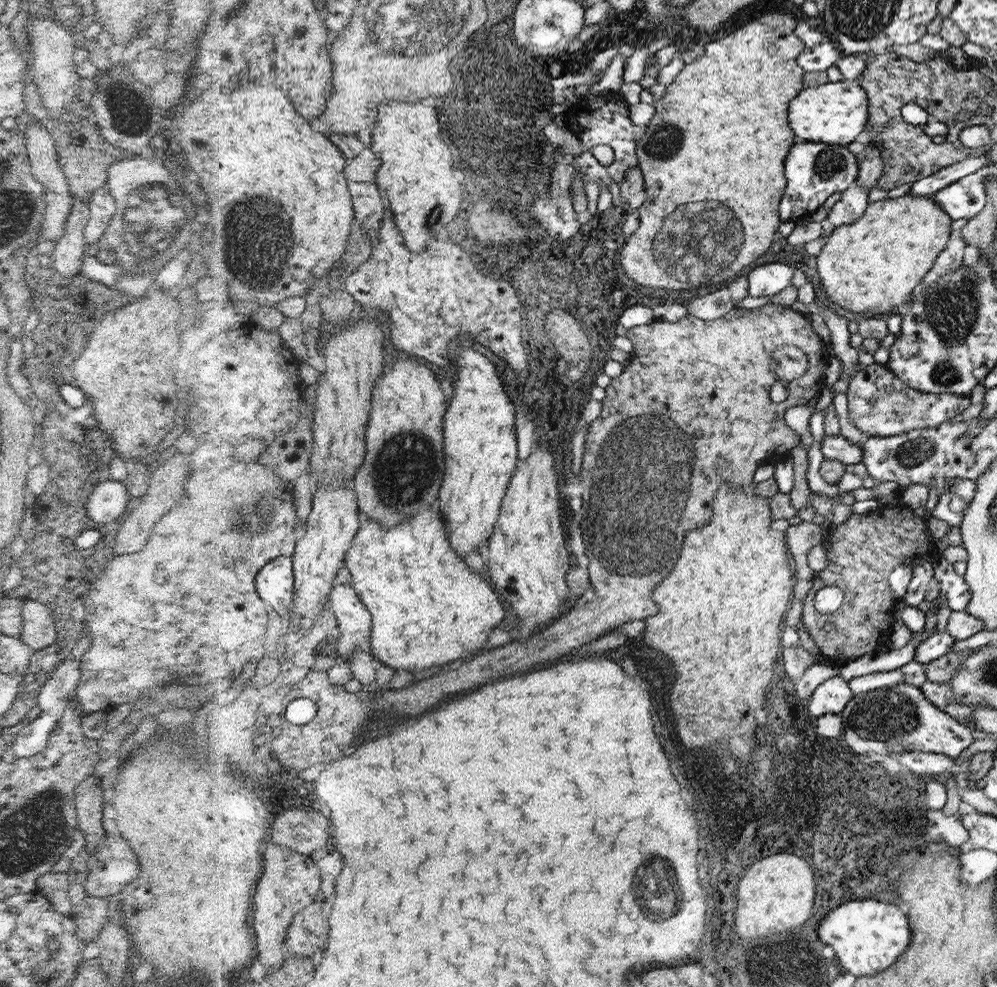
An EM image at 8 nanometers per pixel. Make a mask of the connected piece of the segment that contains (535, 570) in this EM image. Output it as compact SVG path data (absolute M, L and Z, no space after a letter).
M537 442L532 449L532 453L530 453L526 459L519 460L518 470L514 472L513 479L511 479L509 483L509 493L502 503L503 508L501 509L501 515L498 517L493 535L490 536L484 549L486 572L490 573L490 578L494 581L494 585L496 585L496 591L502 595L504 600L510 602L510 606L516 610L521 620L526 620L526 624L529 624L531 621L534 622L534 624L538 624L538 622L544 624L544 622L550 622L550 620L554 620L554 618L560 618L560 614L563 614L562 604L564 604L564 596L566 596L566 592L568 592L568 588L566 588L566 584L564 584L564 576L566 576L566 572L570 570L570 554L568 554L566 544L564 544L564 528L562 528L562 512L560 512L560 492L558 492L558 474L556 474L556 470L554 470L554 466L556 466L556 460L554 460L554 452L552 452L552 449L550 449L548 445L537 445Z

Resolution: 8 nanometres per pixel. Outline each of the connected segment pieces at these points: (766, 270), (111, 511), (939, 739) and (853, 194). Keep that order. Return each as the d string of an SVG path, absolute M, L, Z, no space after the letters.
M766 264L746 274L747 293L755 297L771 297L791 286L794 269L788 264Z
M106 480L95 486L93 494L89 497L88 517L98 524L106 524L106 522L118 524L130 500L127 484Z
M908 683L858 694L841 712L841 716L844 732L850 736L850 744L854 744L858 752L866 752L866 756L873 752L884 757L890 756L890 752L918 750L958 758L962 750L975 741L966 725L958 723L953 716L930 703L922 693L922 688Z
M852 184L842 192L840 200L829 210L822 223L822 235L830 235L838 226L852 224L858 220L869 205L868 194L872 188Z

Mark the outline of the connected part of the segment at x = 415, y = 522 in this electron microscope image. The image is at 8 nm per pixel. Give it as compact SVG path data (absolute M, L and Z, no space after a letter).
M428 506L420 514L394 527L380 525L378 519L361 514L362 528L350 550L346 565L353 575L352 585L374 616L369 648L374 655L397 670L422 672L432 666L446 666L458 658L478 652L490 630L504 618L504 606L492 586L472 572L453 546L448 521L440 506Z

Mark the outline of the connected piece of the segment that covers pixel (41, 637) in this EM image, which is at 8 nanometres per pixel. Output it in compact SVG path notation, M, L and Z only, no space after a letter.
M28 600L22 605L21 613L23 630L20 640L27 644L32 652L53 647L57 640L57 631L50 607L36 600Z

